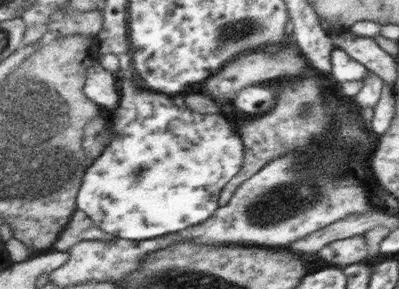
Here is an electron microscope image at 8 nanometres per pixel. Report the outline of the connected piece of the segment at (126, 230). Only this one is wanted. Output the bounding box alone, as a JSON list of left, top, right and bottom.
[78,84,244,241]

